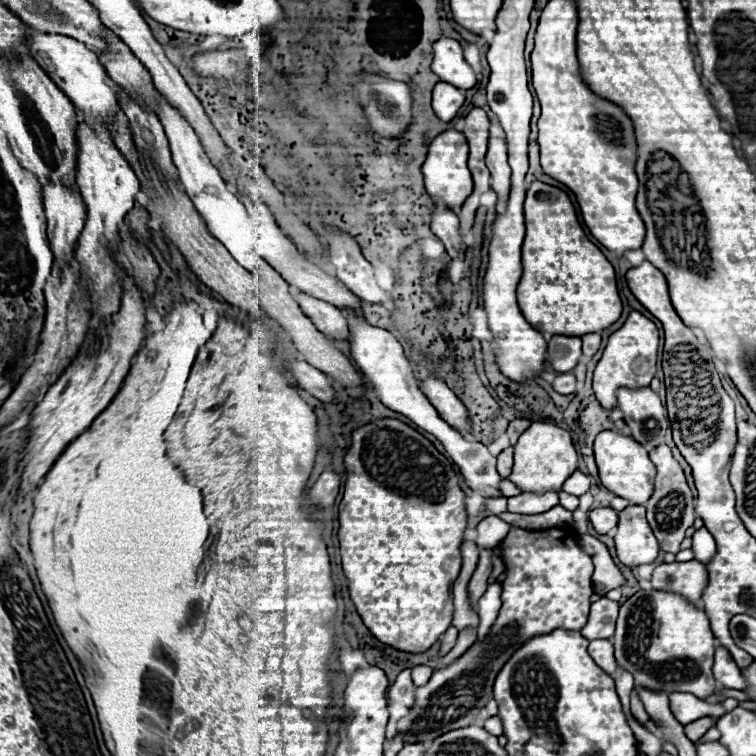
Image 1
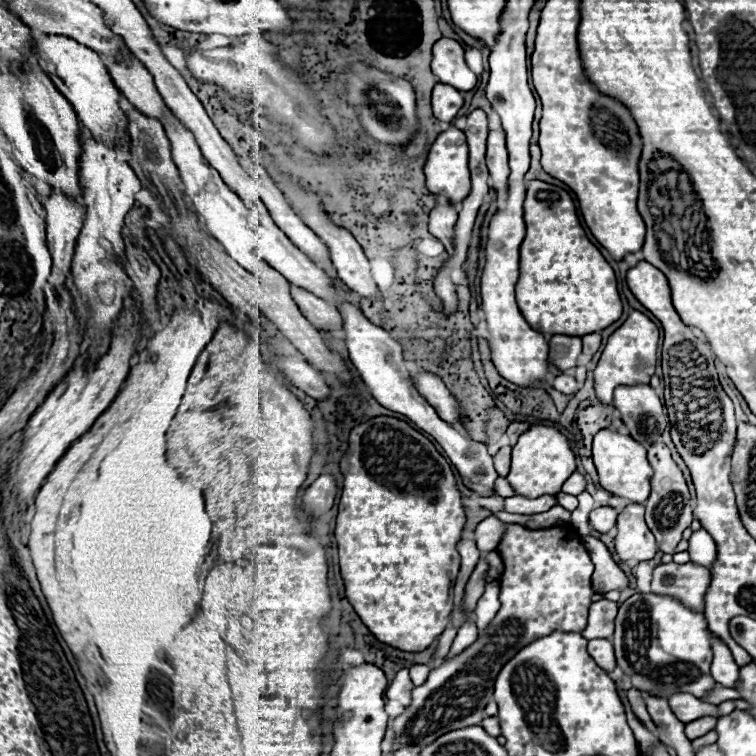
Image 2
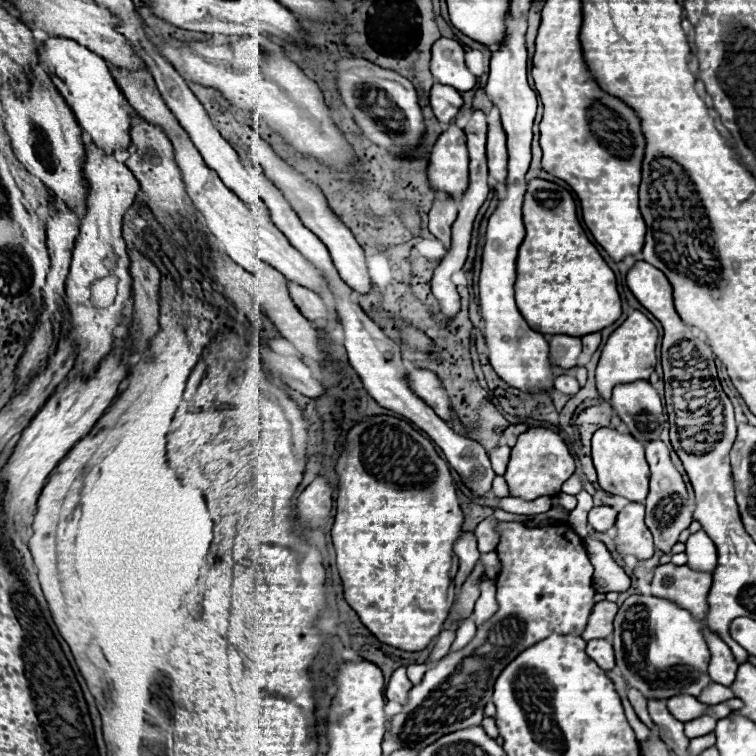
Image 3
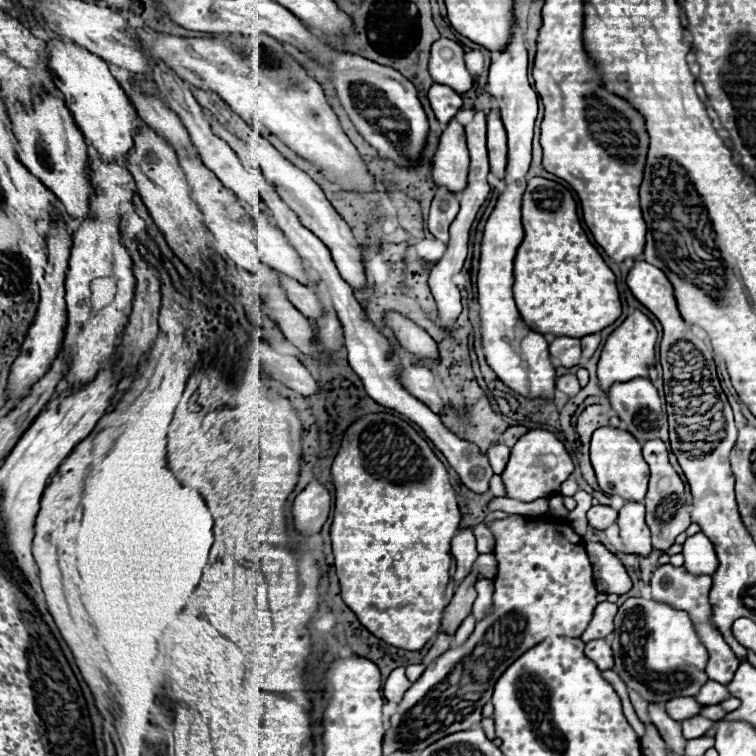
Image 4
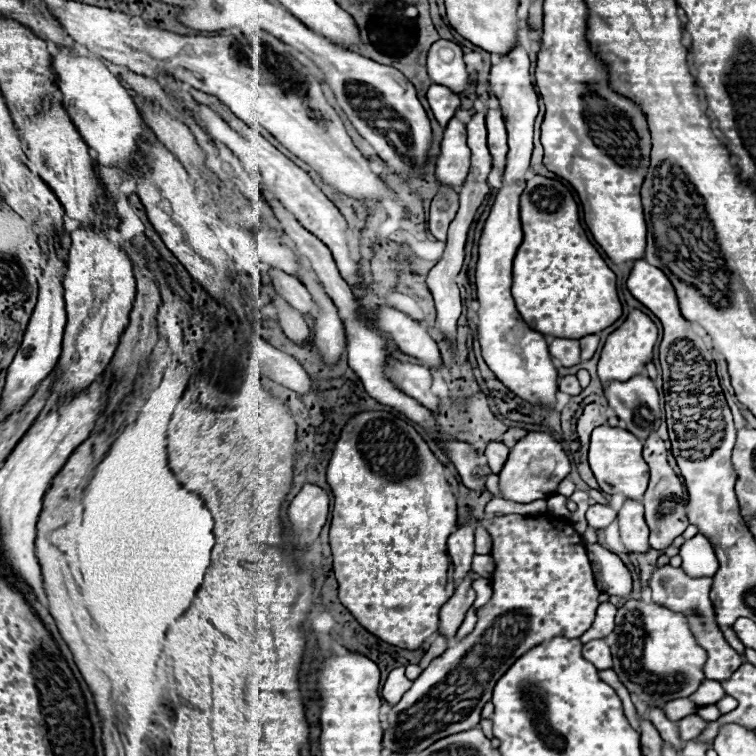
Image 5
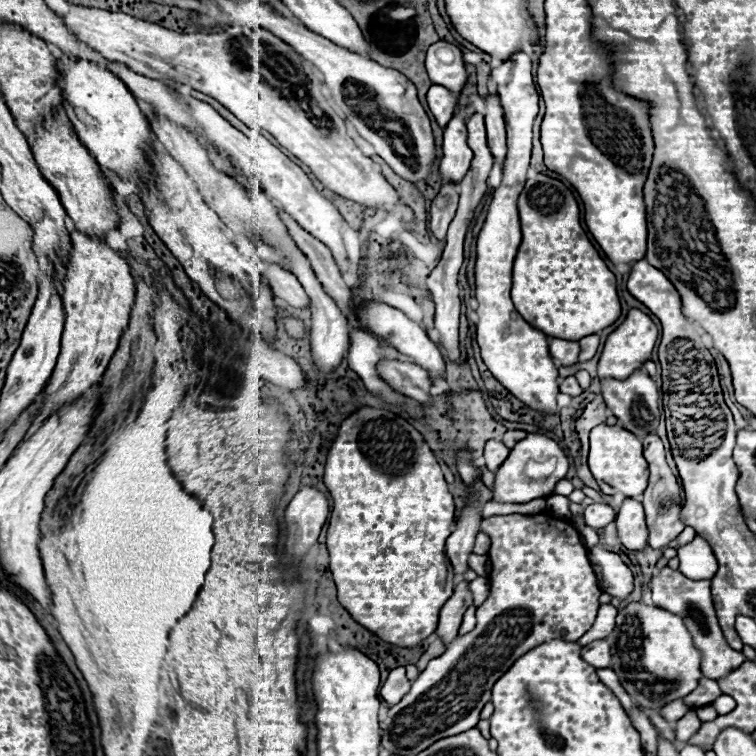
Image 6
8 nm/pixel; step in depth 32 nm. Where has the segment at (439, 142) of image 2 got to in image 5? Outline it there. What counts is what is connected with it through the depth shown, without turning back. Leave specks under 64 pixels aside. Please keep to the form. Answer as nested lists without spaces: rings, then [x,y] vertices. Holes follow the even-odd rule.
[[[452,118],[442,136],[434,176],[444,186],[462,188],[468,168],[470,168],[470,150],[466,146],[466,128],[462,122]]]

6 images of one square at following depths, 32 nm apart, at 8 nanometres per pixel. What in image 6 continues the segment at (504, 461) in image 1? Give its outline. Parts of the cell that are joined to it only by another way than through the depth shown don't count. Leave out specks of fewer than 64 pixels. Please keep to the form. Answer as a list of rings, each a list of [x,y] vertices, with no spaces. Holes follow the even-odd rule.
[[[488,440],[486,442],[486,448],[484,448],[484,458],[486,458],[486,466],[492,470],[492,472],[498,472],[498,468],[504,464],[504,460],[508,458],[508,448],[498,442],[498,440]]]

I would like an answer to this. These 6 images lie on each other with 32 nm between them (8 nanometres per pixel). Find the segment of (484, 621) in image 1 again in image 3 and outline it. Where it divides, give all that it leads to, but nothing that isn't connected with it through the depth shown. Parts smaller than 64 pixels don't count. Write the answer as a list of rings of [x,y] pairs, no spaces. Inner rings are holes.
[[[484,580],[480,584],[480,598],[476,600],[476,606],[474,606],[474,622],[478,626],[484,624],[484,620],[490,620],[490,616],[498,610],[498,602],[496,602],[496,582],[494,580]]]

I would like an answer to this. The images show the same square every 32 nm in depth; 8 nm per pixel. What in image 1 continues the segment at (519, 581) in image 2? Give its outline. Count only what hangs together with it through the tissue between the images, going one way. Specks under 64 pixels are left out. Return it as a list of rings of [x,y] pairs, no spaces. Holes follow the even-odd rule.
[[[512,526],[504,538],[504,552],[508,560],[508,576],[502,582],[502,608],[488,640],[480,646],[472,646],[448,668],[434,670],[430,682],[416,688],[414,708],[410,708],[396,726],[406,734],[406,744],[432,742],[444,732],[470,726],[492,698],[492,684],[502,664],[506,664],[516,648],[528,638],[556,628],[584,628],[590,612],[590,596],[594,594],[590,584],[594,566],[590,556],[578,546],[578,536],[572,528],[522,530]]]

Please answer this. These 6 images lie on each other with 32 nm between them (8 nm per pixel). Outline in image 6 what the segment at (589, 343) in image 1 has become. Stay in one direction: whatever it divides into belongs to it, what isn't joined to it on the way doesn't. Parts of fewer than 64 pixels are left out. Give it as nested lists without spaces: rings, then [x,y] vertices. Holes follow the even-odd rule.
[[[592,334],[592,336],[586,336],[586,338],[578,340],[578,342],[580,342],[580,356],[578,356],[578,360],[586,362],[586,360],[590,360],[596,354],[600,338],[598,338],[598,334]]]

